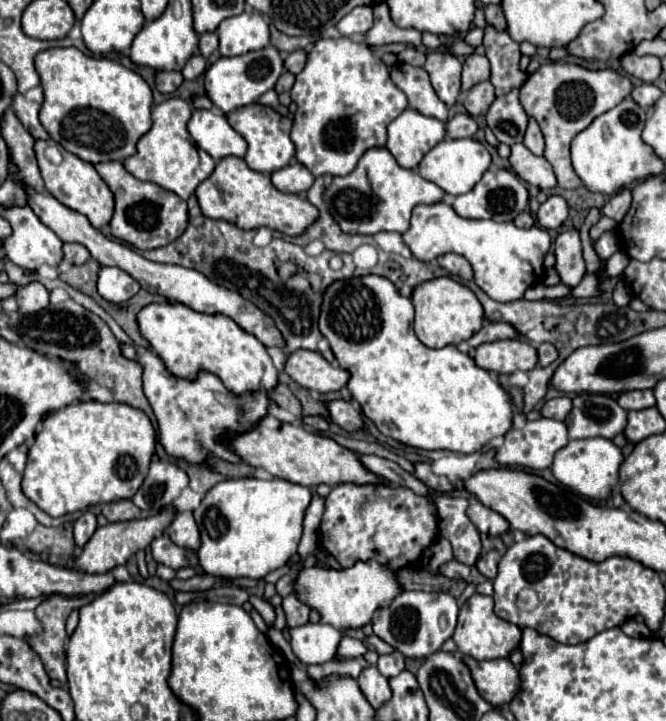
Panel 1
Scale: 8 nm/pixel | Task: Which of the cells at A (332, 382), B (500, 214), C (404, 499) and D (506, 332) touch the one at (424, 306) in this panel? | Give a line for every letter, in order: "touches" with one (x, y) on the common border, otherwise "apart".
A: apart
B: apart
C: apart
D: touches (477, 331)

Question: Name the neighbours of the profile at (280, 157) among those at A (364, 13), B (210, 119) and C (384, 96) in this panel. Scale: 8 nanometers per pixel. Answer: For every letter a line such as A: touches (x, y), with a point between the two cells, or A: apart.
A: apart
B: touches (238, 133)
C: touches (292, 140)

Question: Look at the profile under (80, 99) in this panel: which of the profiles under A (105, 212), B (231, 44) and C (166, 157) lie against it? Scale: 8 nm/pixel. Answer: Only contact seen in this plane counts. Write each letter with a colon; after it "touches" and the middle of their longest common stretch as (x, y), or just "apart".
A: touches (77, 156)
B: apart
C: touches (143, 135)

